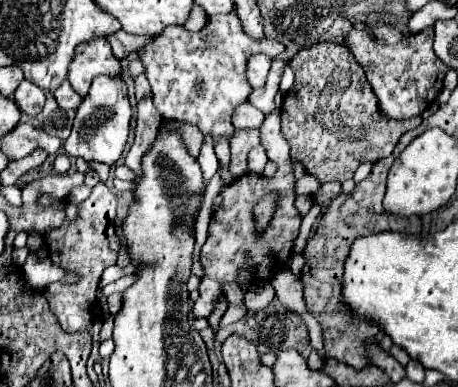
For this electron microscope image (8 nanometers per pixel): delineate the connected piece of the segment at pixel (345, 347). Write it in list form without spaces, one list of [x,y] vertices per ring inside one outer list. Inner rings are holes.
[[[398,154],[378,160],[372,166],[372,172],[368,174],[368,178],[362,180],[360,184],[356,184],[356,188],[350,196],[340,194],[330,202],[330,206],[326,208],[326,212],[316,228],[314,238],[308,240],[308,244],[302,252],[306,264],[302,268],[300,282],[304,286],[306,308],[316,316],[316,320],[322,326],[324,348],[326,348],[328,356],[352,366],[354,370],[362,370],[362,368],[370,366],[368,352],[364,350],[364,340],[372,334],[378,334],[378,328],[364,322],[362,318],[354,318],[346,310],[346,306],[342,306],[342,302],[340,302],[342,260],[346,260],[346,254],[348,254],[354,238],[360,238],[360,236],[368,236],[368,234],[376,234],[376,232],[384,232],[384,230],[392,230],[392,228],[400,230],[404,234],[420,236],[420,218],[418,216],[396,218],[396,216],[390,216],[382,208],[382,198],[386,192],[386,176],[388,176],[388,170],[390,170],[392,162],[396,160],[396,156]],[[366,214],[368,214],[368,220],[366,220]]]

